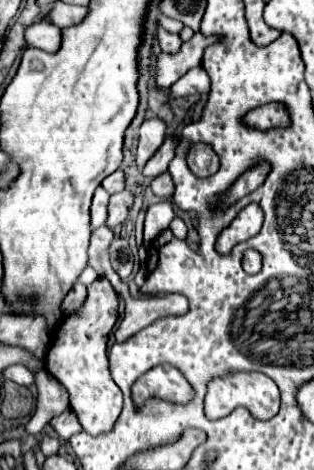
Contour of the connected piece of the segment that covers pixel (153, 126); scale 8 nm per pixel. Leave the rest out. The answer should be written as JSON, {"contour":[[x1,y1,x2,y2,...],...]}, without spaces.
{"contour":[[157,119,143,121,143,125,139,127,135,163,145,165,151,159,151,155,159,149,163,139,165,139,165,123,163,121,157,121]]}

